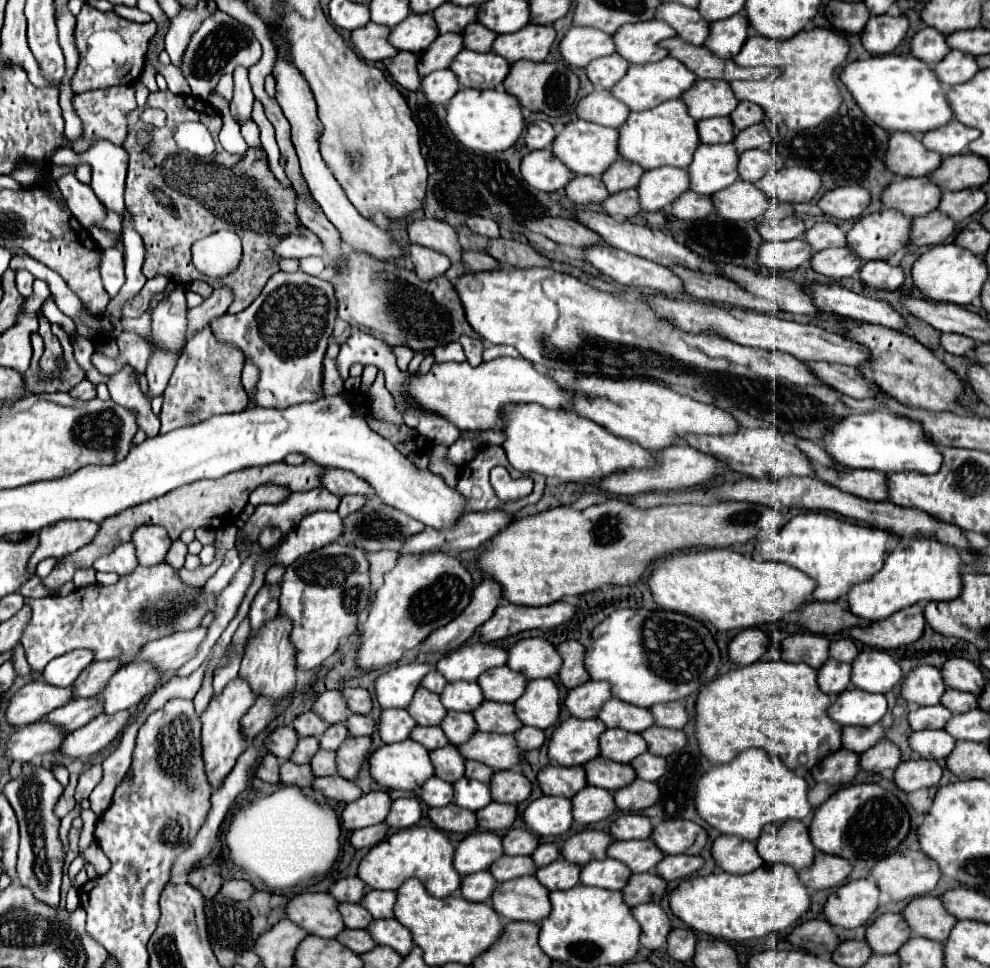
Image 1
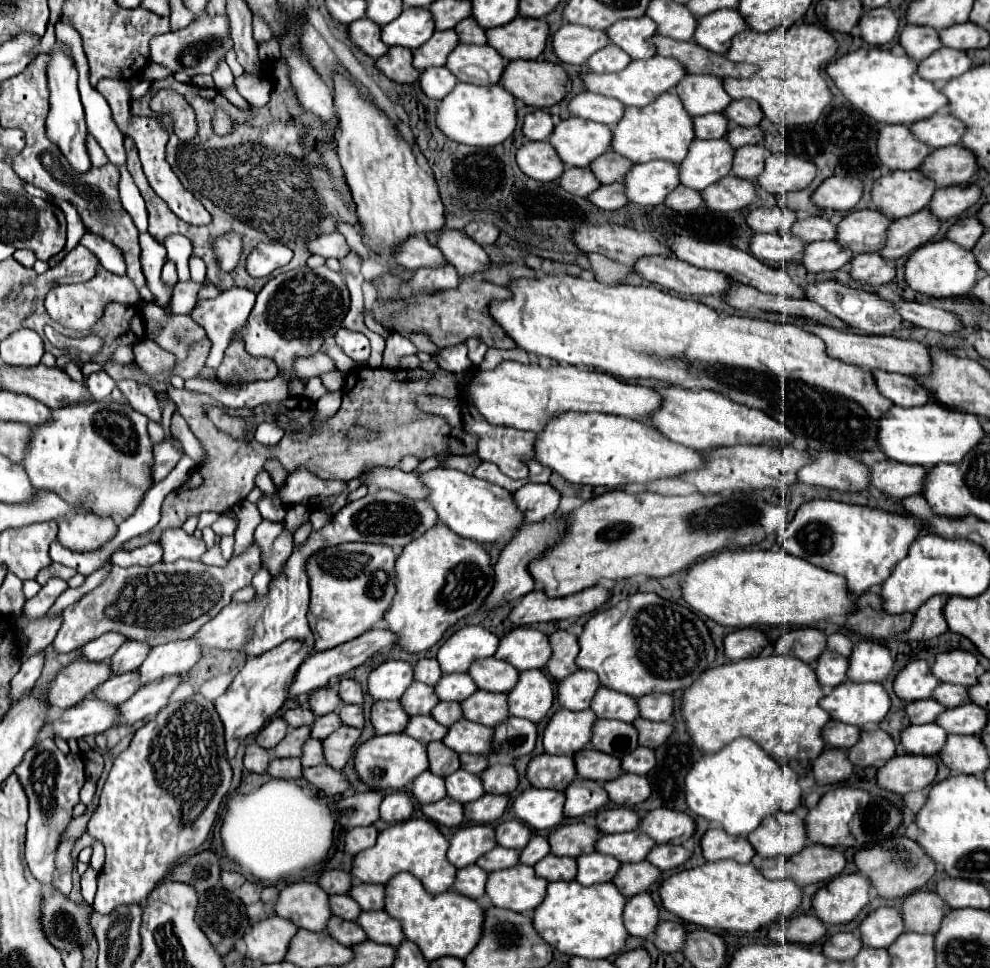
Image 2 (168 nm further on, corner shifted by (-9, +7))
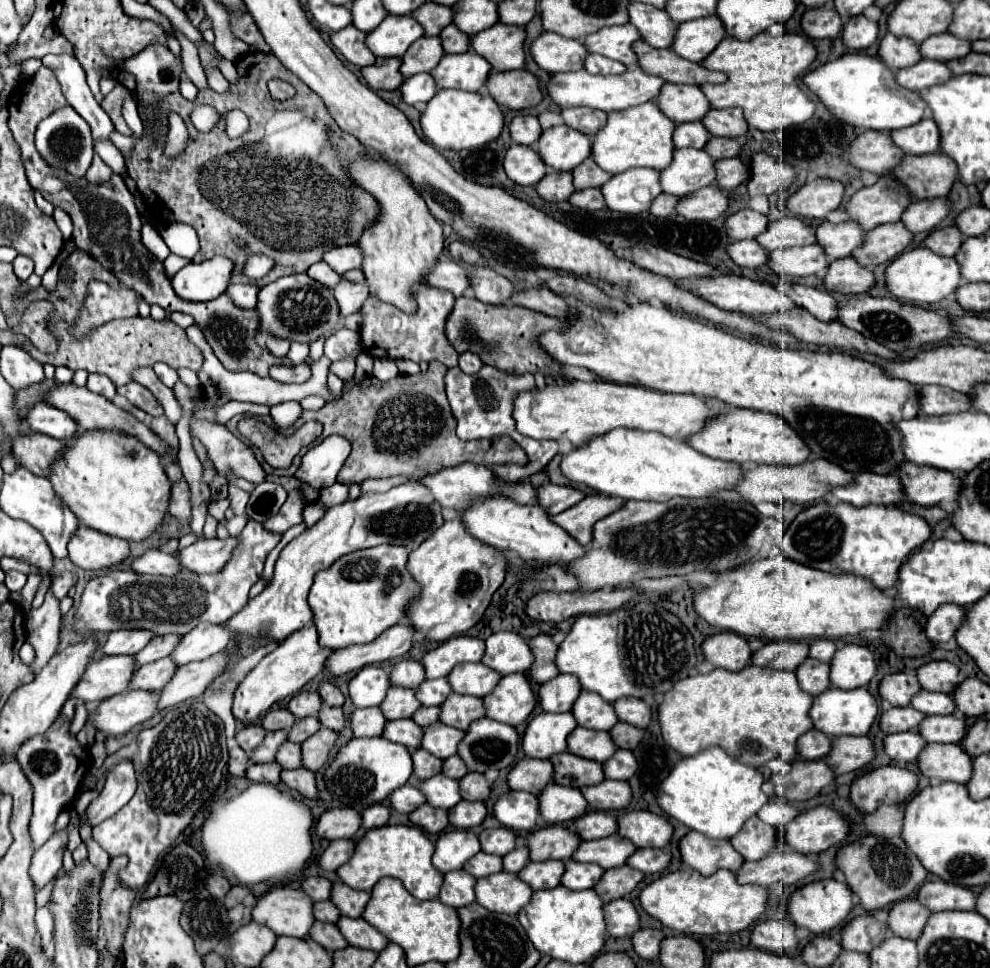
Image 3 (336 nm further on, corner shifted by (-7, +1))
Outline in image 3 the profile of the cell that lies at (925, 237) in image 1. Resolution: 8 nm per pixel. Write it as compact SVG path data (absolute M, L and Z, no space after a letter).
M901 221L885 223L867 231L863 243L851 255L863 267L873 269L875 265L887 263L895 259L899 253L903 253L905 247L911 243L911 239L913 239L913 233L905 231Z

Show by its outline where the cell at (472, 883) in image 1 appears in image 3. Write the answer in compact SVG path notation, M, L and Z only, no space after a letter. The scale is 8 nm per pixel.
M463 869L459 871L449 871L443 875L443 885L439 891L439 901L449 905L449 907L465 907L475 901L475 879L465 873Z

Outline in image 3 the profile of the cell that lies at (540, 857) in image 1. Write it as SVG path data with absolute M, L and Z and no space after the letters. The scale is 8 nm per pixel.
M517 847L517 849L513 849L511 853L507 853L507 855L503 857L503 869L505 869L507 873L519 873L519 871L525 867L527 861L529 861L527 847Z

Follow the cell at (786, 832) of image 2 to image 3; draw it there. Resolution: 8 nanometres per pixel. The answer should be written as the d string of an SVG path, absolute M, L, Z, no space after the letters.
M757 817L747 819L741 831L731 839L731 845L747 861L757 861L765 857L775 847L775 843L777 843L777 829L763 823Z

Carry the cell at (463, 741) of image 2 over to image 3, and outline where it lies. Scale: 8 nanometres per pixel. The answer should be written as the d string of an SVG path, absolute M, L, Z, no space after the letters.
M437 721L423 729L419 747L439 759L445 759L449 755L457 755L457 743L461 741L461 735L463 735L463 731L457 731L453 727L443 725L441 721Z

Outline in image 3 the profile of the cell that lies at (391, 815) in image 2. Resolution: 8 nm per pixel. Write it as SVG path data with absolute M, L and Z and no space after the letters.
M377 803L377 805L371 805L361 811L361 827L363 829L381 827L387 823L387 819L389 819L389 807L385 803Z

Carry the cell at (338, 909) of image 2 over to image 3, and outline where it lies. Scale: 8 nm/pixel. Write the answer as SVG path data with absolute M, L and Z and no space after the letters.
M319 901L319 903L313 903L313 917L317 921L337 923L337 919L341 917L341 913L337 911L337 907L331 901Z

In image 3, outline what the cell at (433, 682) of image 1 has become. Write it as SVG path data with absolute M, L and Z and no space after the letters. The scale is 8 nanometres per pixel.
M403 659L403 661L395 663L389 679L391 679L393 685L417 689L417 687L425 681L425 669L423 669L421 663L417 663L417 661Z

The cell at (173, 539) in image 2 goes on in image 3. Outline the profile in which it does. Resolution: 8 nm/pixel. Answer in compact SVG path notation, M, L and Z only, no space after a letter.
M237 537L227 539L197 539L193 545L179 553L181 565L195 573L217 573L231 559L233 549L239 545Z

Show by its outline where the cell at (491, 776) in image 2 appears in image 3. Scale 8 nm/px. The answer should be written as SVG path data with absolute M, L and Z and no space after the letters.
M467 773L459 781L459 793L465 801L487 801L491 793L491 785L487 785L481 773Z

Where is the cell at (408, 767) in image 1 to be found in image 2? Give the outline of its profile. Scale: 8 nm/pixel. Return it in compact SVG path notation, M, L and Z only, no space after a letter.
M395 733L395 735L375 735L369 741L365 741L357 751L355 751L355 769L357 775L371 787L371 789L405 789L419 777L419 773L429 769L429 759L427 759L427 747L405 735L405 733Z

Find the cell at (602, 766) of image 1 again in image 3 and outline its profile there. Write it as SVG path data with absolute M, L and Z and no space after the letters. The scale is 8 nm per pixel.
M559 753L549 757L553 763L553 783L565 785L565 787L585 787L585 785L597 785L603 781L601 763L581 759L573 753Z

